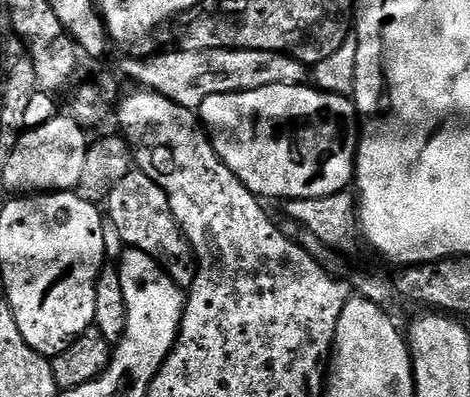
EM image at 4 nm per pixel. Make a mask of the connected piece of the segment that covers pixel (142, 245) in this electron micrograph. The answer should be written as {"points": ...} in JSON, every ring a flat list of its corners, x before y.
{"points":[[136,168,130,170,129,174,123,176,123,180,119,180,119,184,115,184,115,188,109,193,107,218,116,228,126,247,142,250,147,256,154,258,177,286,182,288,192,286,197,275,197,258,181,230,181,225,171,212,167,192,163,192,163,188,155,184,155,180,151,180]]}

